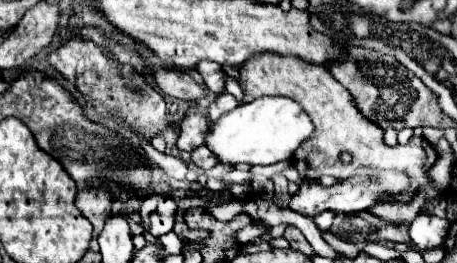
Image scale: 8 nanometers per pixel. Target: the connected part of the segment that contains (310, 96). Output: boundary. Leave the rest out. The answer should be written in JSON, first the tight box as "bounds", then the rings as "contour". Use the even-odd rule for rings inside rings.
{"bounds":[240,54,438,194],"contour":[[[254,54],[240,72],[240,86],[244,92],[242,102],[252,102],[262,96],[288,96],[296,100],[304,112],[314,122],[316,130],[310,140],[306,140],[294,152],[294,164],[304,180],[318,180],[322,174],[340,176],[344,162],[340,162],[340,154],[348,152],[352,156],[350,166],[374,166],[374,168],[394,168],[402,170],[412,178],[412,194],[418,188],[428,186],[428,170],[436,162],[438,154],[434,146],[422,138],[412,136],[408,144],[398,144],[396,148],[388,148],[382,140],[384,132],[370,120],[366,120],[352,102],[350,92],[334,80],[326,66],[314,66],[302,62],[298,56],[280,56],[280,54]]]}

